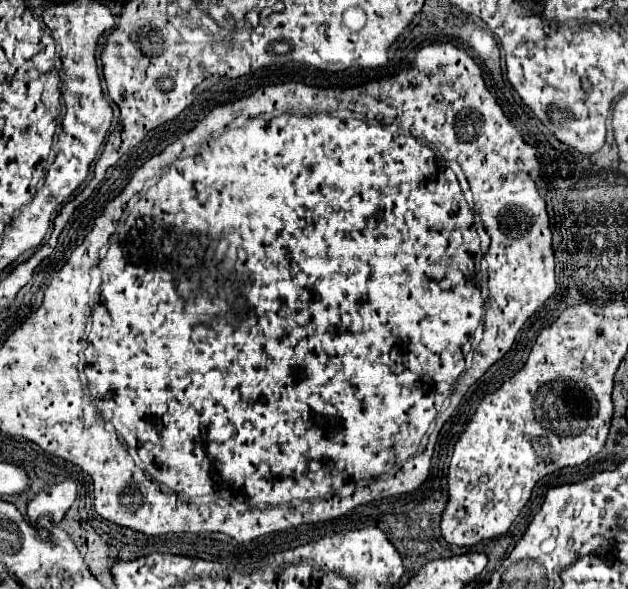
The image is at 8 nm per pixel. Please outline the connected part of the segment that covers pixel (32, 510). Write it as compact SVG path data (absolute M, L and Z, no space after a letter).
M65 480L61 484L49 486L47 490L37 494L29 502L29 506L27 506L29 520L33 524L37 524L39 518L49 516L53 520L53 524L59 524L75 500L75 490L77 490L77 486L73 480Z

